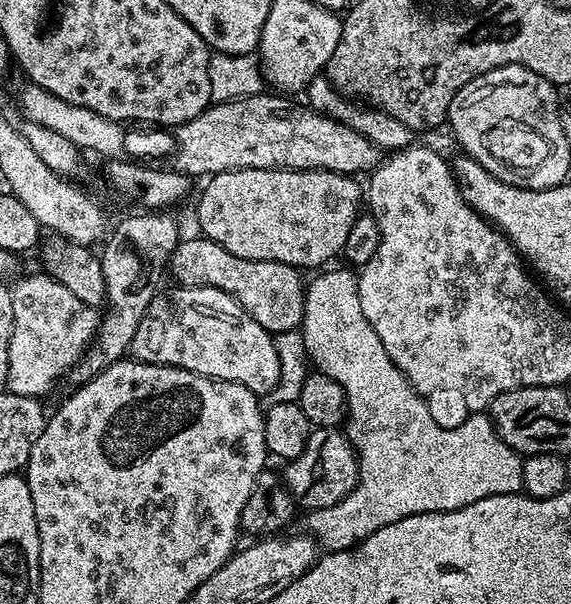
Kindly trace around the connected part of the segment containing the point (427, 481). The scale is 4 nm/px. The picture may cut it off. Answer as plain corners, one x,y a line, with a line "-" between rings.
349,267
333,268
318,272
318,277
306,284
299,332
303,335
312,368
335,379
345,392
347,420
343,432
357,452
357,482
342,501
335,503
335,507
314,509
306,516
309,517
305,521
309,528
306,529
308,536
325,551
351,549
375,535
379,527
387,527
387,523
399,523
399,519
407,519
411,515
455,511
491,495
522,492
522,454
498,439
492,421
484,412
473,414
454,429
439,427
431,415
429,404
412,389
391,355
387,355
387,347
379,343
375,327
367,323
357,294
357,273

